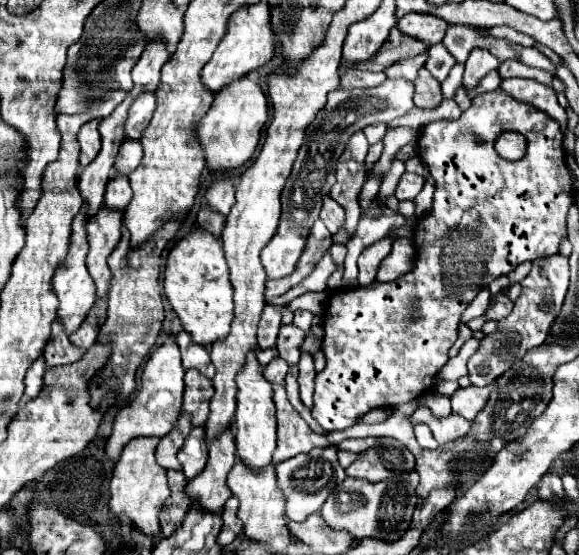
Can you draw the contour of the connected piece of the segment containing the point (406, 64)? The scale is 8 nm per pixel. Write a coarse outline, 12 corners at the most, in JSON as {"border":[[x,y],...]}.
{"border":[[427,53],[389,67],[397,79],[413,83],[415,69],[425,65]]}

